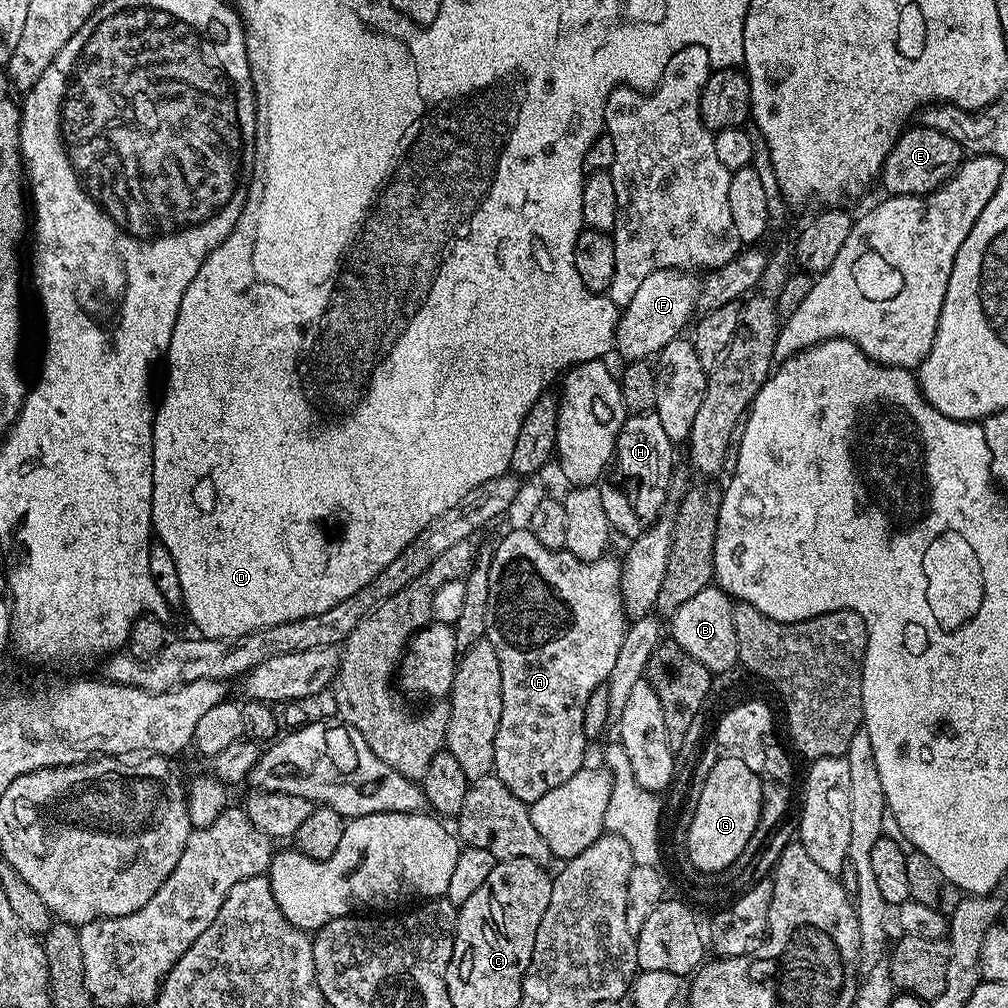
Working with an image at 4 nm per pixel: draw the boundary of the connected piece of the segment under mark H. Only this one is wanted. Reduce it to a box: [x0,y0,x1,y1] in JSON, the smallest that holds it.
[599,411,674,538]

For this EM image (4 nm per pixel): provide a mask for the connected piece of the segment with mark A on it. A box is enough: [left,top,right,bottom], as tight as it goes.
[486,526,630,806]

